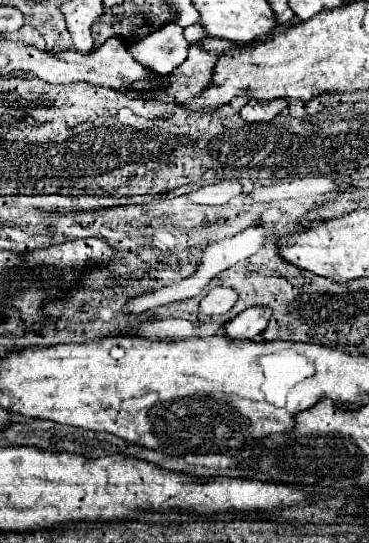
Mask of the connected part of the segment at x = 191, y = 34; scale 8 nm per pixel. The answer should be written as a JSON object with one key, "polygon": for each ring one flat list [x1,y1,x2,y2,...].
{"polygon":[[197,22,197,24,193,24,193,26,189,26,189,28,185,30,185,38,187,38,191,44,197,44,197,42,209,38,209,34,207,34,207,32,201,28,201,24]]}

